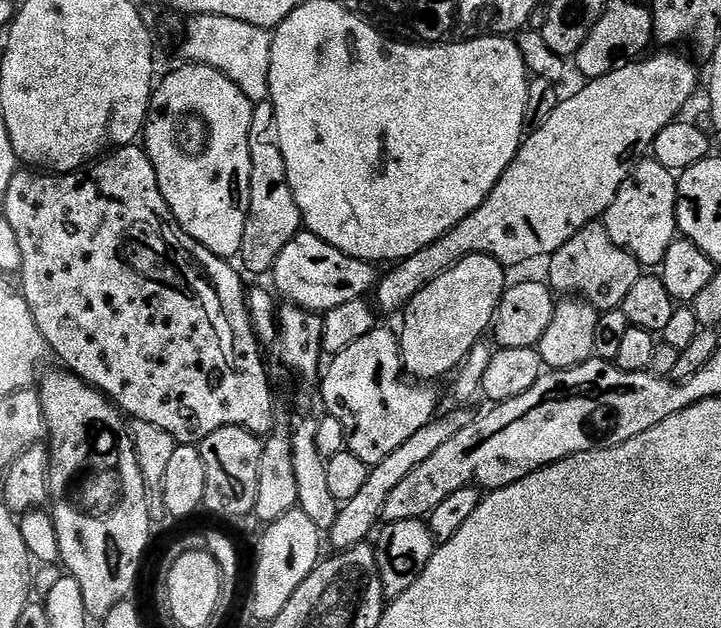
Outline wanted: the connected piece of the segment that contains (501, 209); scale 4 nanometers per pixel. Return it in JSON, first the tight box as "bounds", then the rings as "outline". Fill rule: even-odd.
{"bounds":[374,50,696,313],"outline":[[[660,50],[657,56],[651,56],[625,62],[610,74],[587,81],[583,85],[585,88],[578,89],[573,96],[565,95],[554,114],[550,114],[538,130],[525,135],[518,154],[510,166],[506,166],[502,178],[498,178],[494,190],[490,190],[486,202],[482,202],[474,214],[462,218],[462,222],[458,222],[458,226],[450,229],[441,240],[418,250],[418,254],[393,263],[389,267],[392,269],[379,277],[374,289],[375,307],[381,313],[399,313],[407,308],[424,285],[438,278],[438,274],[450,270],[450,266],[462,262],[462,258],[474,254],[492,256],[505,266],[551,258],[559,248],[566,246],[566,242],[570,242],[570,238],[574,238],[574,234],[578,234],[578,230],[587,224],[597,223],[610,202],[614,202],[622,182],[626,182],[632,173],[633,164],[651,149],[660,131],[683,113],[680,111],[691,102],[696,92],[696,68],[680,50]]]}

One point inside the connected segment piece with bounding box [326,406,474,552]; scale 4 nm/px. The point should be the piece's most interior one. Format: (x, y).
(356, 519)

